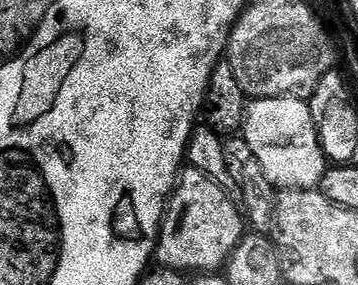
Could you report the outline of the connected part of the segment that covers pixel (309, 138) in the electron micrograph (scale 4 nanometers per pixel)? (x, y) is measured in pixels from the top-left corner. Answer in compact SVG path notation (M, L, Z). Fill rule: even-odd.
M256 98L248 101L241 137L249 144L249 148L253 148L253 156L257 156L261 164L261 172L265 172L265 176L269 176L271 183L280 191L314 190L323 179L323 173L329 169L329 159L323 155L310 105L304 99Z

